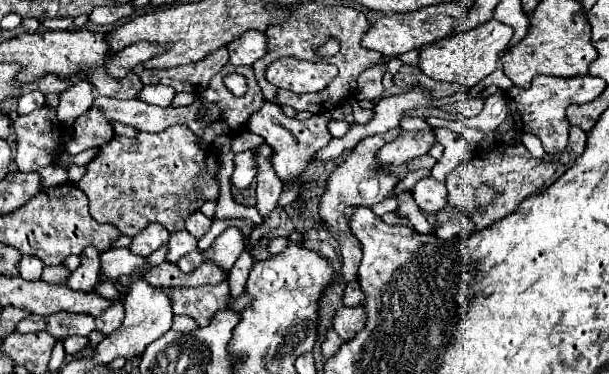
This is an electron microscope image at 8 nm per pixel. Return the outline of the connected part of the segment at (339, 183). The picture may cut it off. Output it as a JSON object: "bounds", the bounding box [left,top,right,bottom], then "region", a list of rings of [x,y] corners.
{"bounds":[319,128,403,282],"region":[[[395,128],[387,134],[377,134],[371,138],[363,138],[359,142],[359,146],[355,146],[355,150],[347,156],[347,160],[337,166],[325,186],[325,194],[321,196],[321,204],[319,204],[319,218],[327,224],[329,234],[337,240],[339,248],[341,248],[341,256],[343,256],[343,272],[341,278],[345,282],[351,282],[357,278],[357,266],[361,262],[361,244],[359,240],[351,234],[349,230],[349,222],[345,218],[345,208],[347,206],[375,206],[379,202],[383,202],[385,198],[389,198],[389,194],[395,190],[395,186],[399,184],[399,178],[392,174],[387,174],[377,161],[377,150],[385,145],[385,142],[395,140],[403,130]]]}

